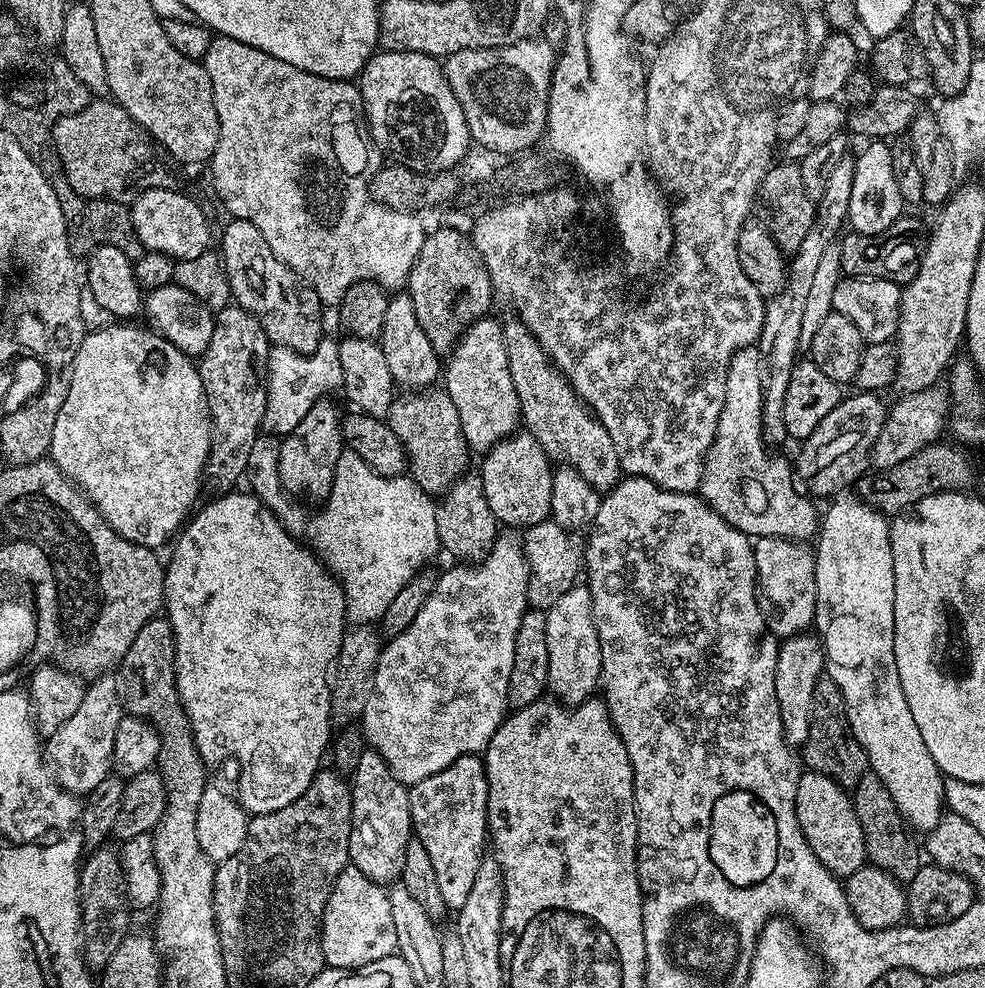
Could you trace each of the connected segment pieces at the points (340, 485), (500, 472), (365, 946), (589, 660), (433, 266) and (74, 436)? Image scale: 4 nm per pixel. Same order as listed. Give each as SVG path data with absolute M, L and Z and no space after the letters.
M260 434L251 447L243 479L252 495L260 499L275 514L287 532L299 538L307 547L316 553L325 568L335 576L344 591L344 615L352 626L372 626L386 614L386 606L394 602L398 590L410 582L436 555L441 555L438 538L438 522L436 521L437 501L429 493L423 492L412 481L411 476L383 476L378 474L358 454L345 451L338 458L332 489L320 508L309 518L282 484L278 470L278 454L280 445L275 435Z
M517 430L483 453L482 460L484 465L478 469L478 475L496 521L524 530L551 517L550 490L554 464L546 450L542 450L538 438L526 430Z
M345 868L342 874L338 874L336 885L326 902L320 945L325 965L329 968L360 968L363 964L396 952L396 935L376 936L376 928L372 928L372 904L364 904L360 896L352 896L352 872L347 872Z
M586 586L566 590L554 606L546 609L546 650L550 654L548 688L555 699L565 705L580 704L601 687L602 650L594 626L592 591Z
M433 227L422 242L422 250L408 275L406 294L414 302L418 323L426 330L430 346L441 358L447 357L456 347L460 334L476 320L489 315L494 301L492 283L488 271L480 261L480 255L472 247L469 237L458 230Z
M113 322L106 328L89 331L84 339L75 345L74 355L71 357L73 358L72 377L66 380L65 400L54 422L50 458L63 470L64 475L91 500L92 505L102 514L102 518L119 536L135 544L160 550L168 539L171 541L183 529L190 513L197 507L196 495L200 492L200 484L202 488L202 477L205 475L204 465L210 454L211 418L208 413L206 394L202 390L200 369L194 363L193 357L178 350L178 346L174 346L159 332L149 330L147 327L146 329L131 328L132 326L128 322Z

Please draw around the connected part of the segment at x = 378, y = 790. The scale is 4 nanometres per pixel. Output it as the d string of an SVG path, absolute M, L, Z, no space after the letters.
M365 750L357 768L350 774L350 787L352 825L348 859L352 866L362 870L366 878L372 879L378 885L387 885L399 877L403 870L406 846L414 838L408 788L398 782L398 778L394 778L382 754L371 750Z

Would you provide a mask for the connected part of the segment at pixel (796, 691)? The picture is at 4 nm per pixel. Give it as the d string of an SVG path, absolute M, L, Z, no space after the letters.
M801 634L789 636L780 644L778 662L774 670L774 690L778 698L778 714L782 718L784 741L793 746L802 746L810 734L810 718L812 717L812 703L814 702L814 685L818 678L825 675L824 647L820 644L820 637L816 634Z

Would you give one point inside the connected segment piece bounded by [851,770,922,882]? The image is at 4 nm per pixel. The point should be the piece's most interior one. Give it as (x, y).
(888, 843)

